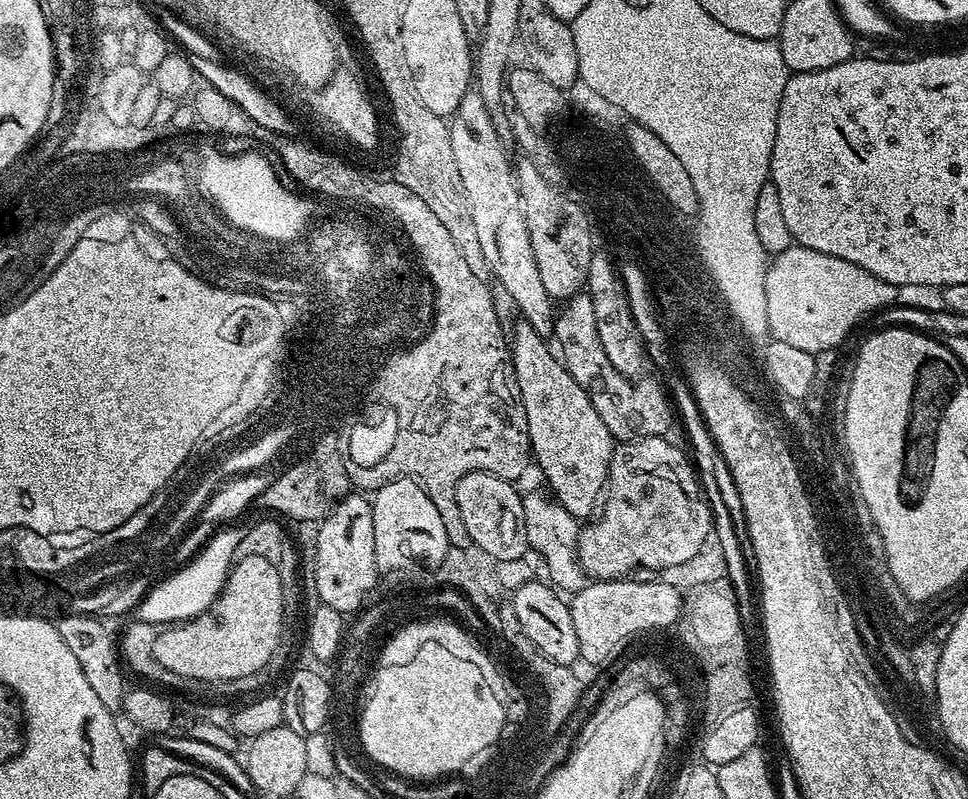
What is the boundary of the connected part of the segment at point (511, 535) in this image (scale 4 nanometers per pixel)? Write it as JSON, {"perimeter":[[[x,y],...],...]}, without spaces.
{"perimeter":[[[489,472],[466,474],[456,487],[458,514],[462,514],[462,522],[466,522],[469,541],[481,548],[489,561],[522,559],[529,555],[523,495],[516,487],[513,481],[503,480]]]}

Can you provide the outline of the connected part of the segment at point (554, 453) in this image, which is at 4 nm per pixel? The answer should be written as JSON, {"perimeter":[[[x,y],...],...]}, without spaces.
{"perimeter":[[[528,323],[518,324],[517,328],[510,332],[510,351],[520,391],[519,398],[526,410],[528,437],[532,443],[535,467],[537,464],[544,471],[544,476],[552,487],[550,492],[554,500],[572,517],[591,517],[597,511],[606,492],[608,467],[614,451],[612,435],[610,430],[606,430],[606,422],[598,418],[598,410],[594,410],[594,402],[590,402],[586,390],[578,386],[578,382],[574,382],[568,369],[564,367],[563,359],[559,355],[552,356],[551,350],[548,349],[549,341],[538,334],[538,330],[534,330],[534,327]]]}

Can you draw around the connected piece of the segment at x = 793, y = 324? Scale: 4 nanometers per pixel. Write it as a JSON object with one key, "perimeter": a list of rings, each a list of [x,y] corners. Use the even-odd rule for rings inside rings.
{"perimeter":[[[791,246],[775,253],[766,274],[766,314],[771,339],[787,342],[813,354],[839,349],[848,331],[867,312],[876,314],[895,305],[897,285],[886,282],[846,258],[818,254],[809,248]]]}

